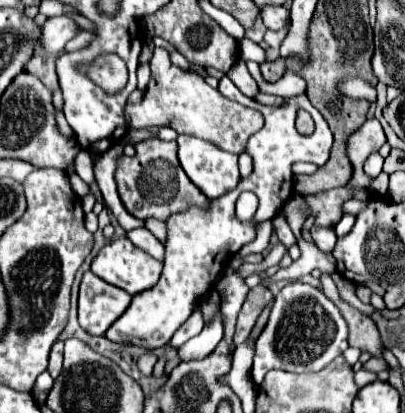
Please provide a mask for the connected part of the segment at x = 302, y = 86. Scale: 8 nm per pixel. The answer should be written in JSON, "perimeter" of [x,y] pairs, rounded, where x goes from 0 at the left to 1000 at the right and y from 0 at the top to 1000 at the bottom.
{"perimeter":[[[607,148],[607,157],[612,157],[617,182],[622,182],[622,186],[632,191],[632,201],[642,206],[642,215],[657,220],[657,225],[672,225],[672,230],[686,230],[686,235],[716,235],[716,230],[736,230],[736,225],[751,225],[751,220],[756,220],[756,196],[751,196],[731,172],[721,172],[721,167],[711,167],[711,172],[696,182],[691,196],[681,196],[681,201],[667,206],[667,201],[657,201],[657,196],[647,191],[642,167],[637,167],[637,153]]]}

